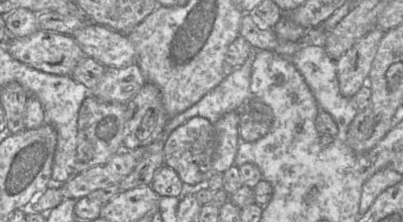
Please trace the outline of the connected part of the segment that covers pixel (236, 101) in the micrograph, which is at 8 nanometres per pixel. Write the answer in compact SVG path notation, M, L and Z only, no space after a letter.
M253 50L243 65L231 75L226 76L197 103L170 118L162 131L162 138L167 138L173 130L192 117L204 117L214 125L224 114L240 111L252 96L250 84L254 59L255 51Z

